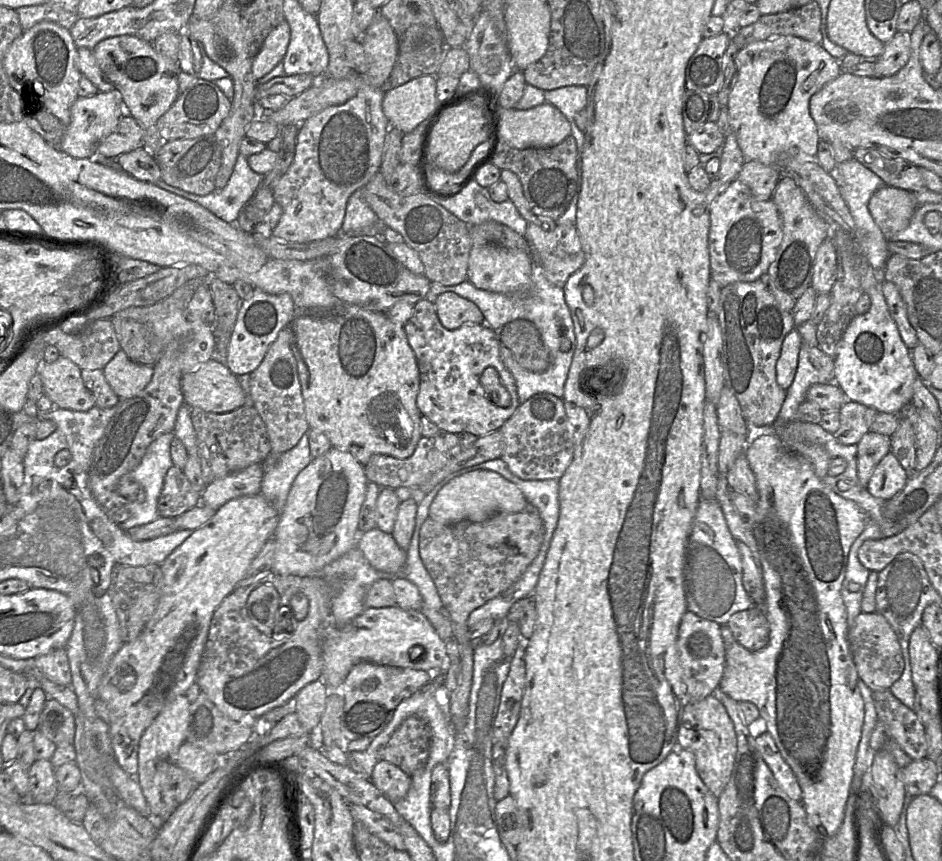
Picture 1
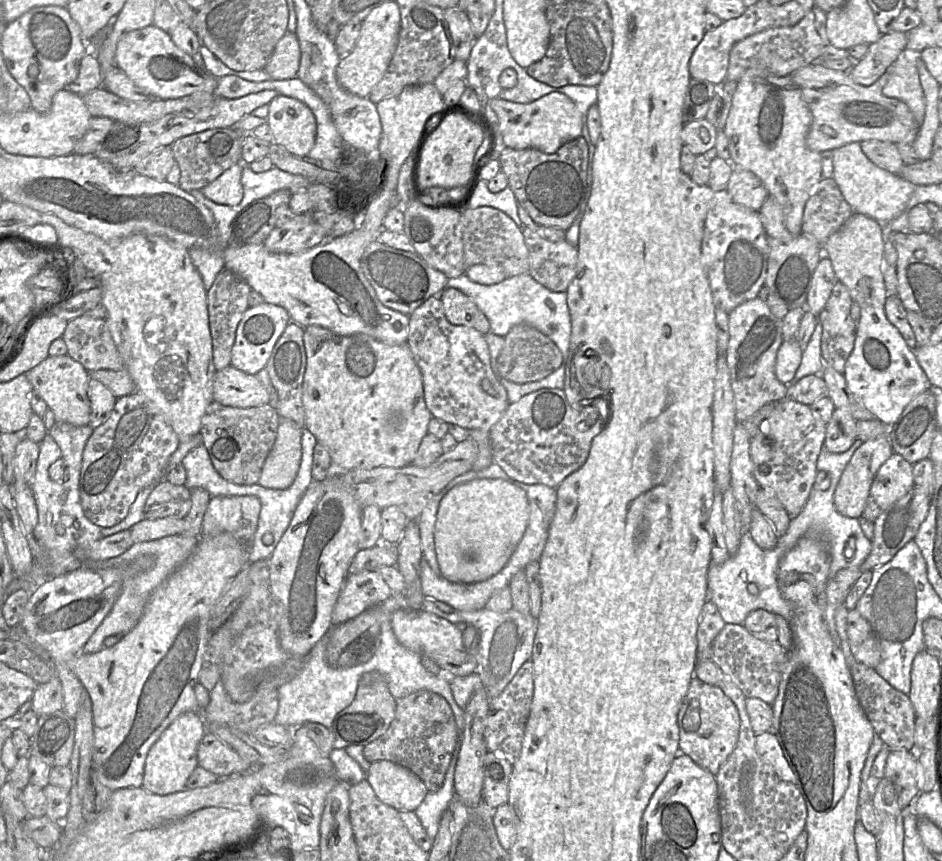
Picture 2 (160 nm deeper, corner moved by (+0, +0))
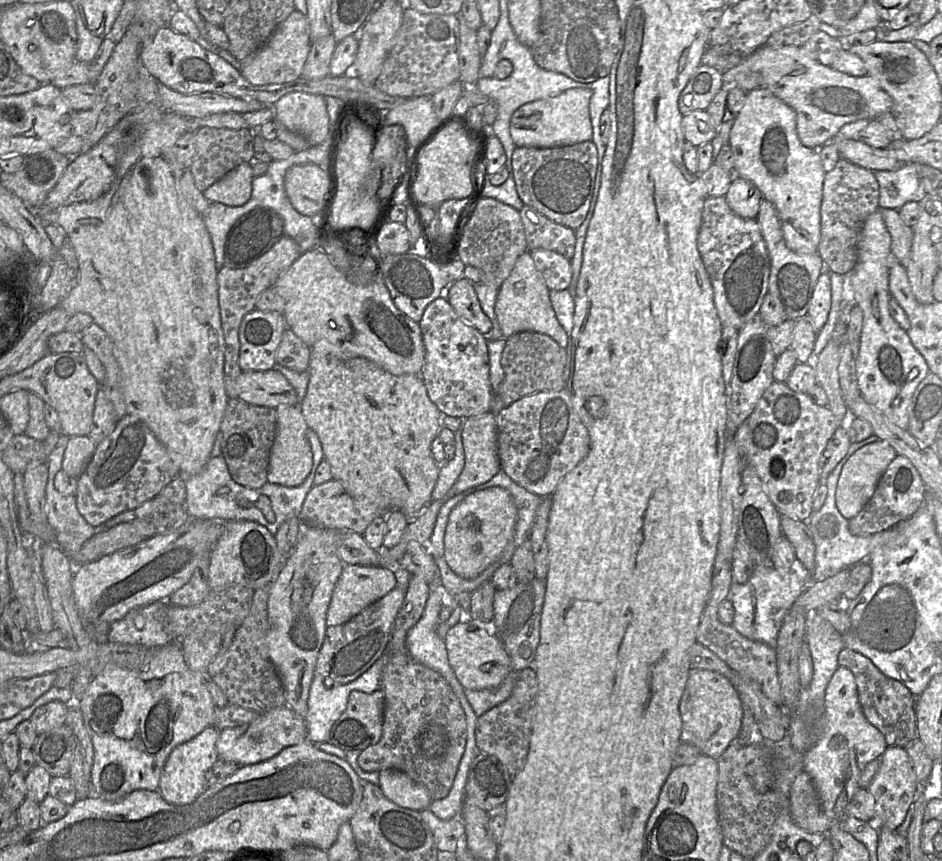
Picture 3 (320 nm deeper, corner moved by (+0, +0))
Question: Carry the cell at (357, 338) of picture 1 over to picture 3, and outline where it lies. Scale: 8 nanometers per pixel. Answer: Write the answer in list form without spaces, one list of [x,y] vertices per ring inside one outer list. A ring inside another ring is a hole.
[[[325,339],[315,342],[310,347],[308,371],[310,373],[310,379],[306,395],[303,400],[300,401],[299,408],[308,427],[314,430],[320,439],[324,459],[327,460],[331,466],[333,479],[340,482],[346,492],[358,500],[368,500],[385,510],[399,510],[410,519],[421,513],[431,501],[432,491],[439,474],[440,465],[435,462],[432,456],[431,443],[442,427],[441,419],[443,415],[430,400],[421,376],[414,374],[393,375],[372,361],[359,357],[358,355],[352,355],[350,352],[346,352],[346,350],[341,350],[340,347]]]

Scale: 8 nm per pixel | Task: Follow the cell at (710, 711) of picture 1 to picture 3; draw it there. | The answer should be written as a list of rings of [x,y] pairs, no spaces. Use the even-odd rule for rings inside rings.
[[[691,668],[679,705],[681,742],[697,747],[703,755],[718,758],[740,734],[743,706],[735,687],[722,674]]]

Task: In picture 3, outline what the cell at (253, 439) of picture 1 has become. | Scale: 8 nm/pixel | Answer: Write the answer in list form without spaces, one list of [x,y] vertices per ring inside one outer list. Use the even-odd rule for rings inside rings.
[[[229,399],[220,425],[224,457],[232,479],[251,489],[267,482],[270,451],[276,434],[276,408],[248,404],[241,399]]]

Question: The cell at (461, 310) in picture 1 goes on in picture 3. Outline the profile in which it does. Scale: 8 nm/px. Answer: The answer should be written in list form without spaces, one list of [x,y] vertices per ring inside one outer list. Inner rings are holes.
[[[462,277],[442,289],[441,297],[445,297],[455,313],[466,323],[475,327],[481,334],[487,334],[492,323],[483,312],[474,284]]]

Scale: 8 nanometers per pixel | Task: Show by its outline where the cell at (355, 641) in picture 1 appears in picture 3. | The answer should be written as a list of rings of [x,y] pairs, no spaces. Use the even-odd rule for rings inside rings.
[[[472,620],[458,622],[447,631],[444,642],[449,664],[464,689],[498,688],[512,672],[510,658],[489,625]]]

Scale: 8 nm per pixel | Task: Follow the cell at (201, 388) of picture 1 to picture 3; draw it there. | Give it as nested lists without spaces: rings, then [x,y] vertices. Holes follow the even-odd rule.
[[[278,370],[242,371],[236,380],[237,398],[256,406],[277,408],[279,405],[299,406],[300,401],[288,380]]]

